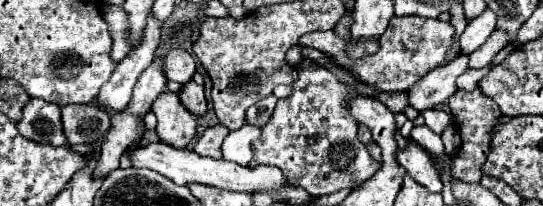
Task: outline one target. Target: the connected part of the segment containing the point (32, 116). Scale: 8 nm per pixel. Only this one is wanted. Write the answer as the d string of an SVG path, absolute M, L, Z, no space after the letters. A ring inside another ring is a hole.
M30 99L30 103L24 107L18 131L22 137L28 137L32 141L44 141L50 145L68 145L62 131L60 107L40 99Z

